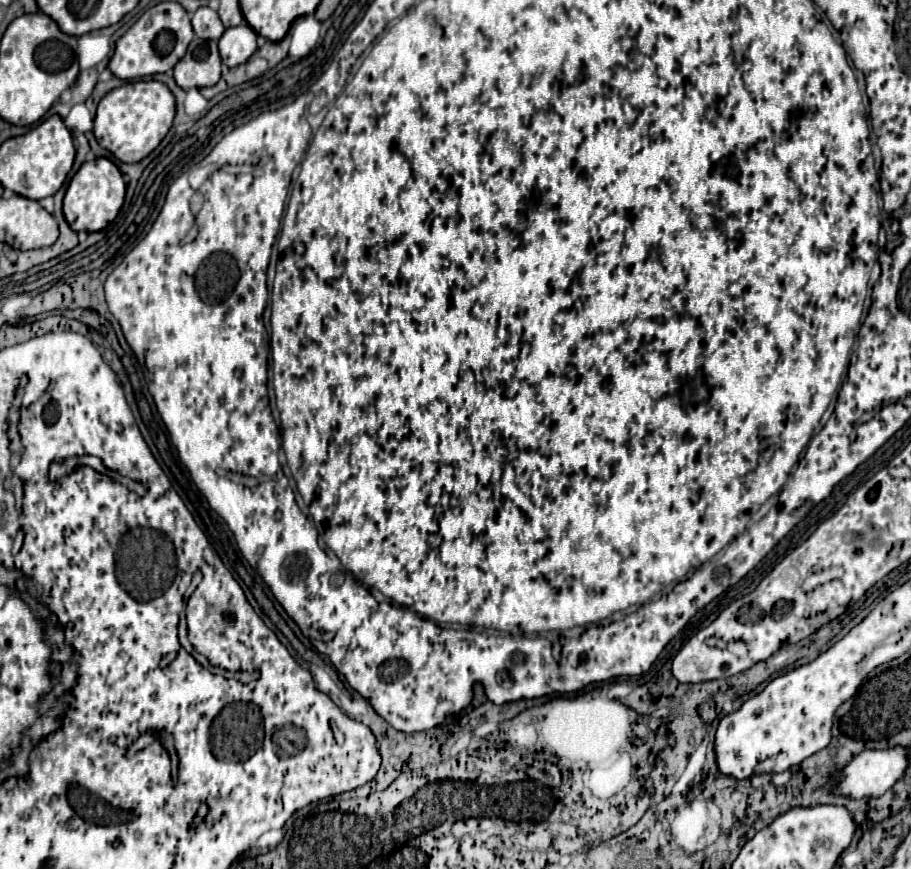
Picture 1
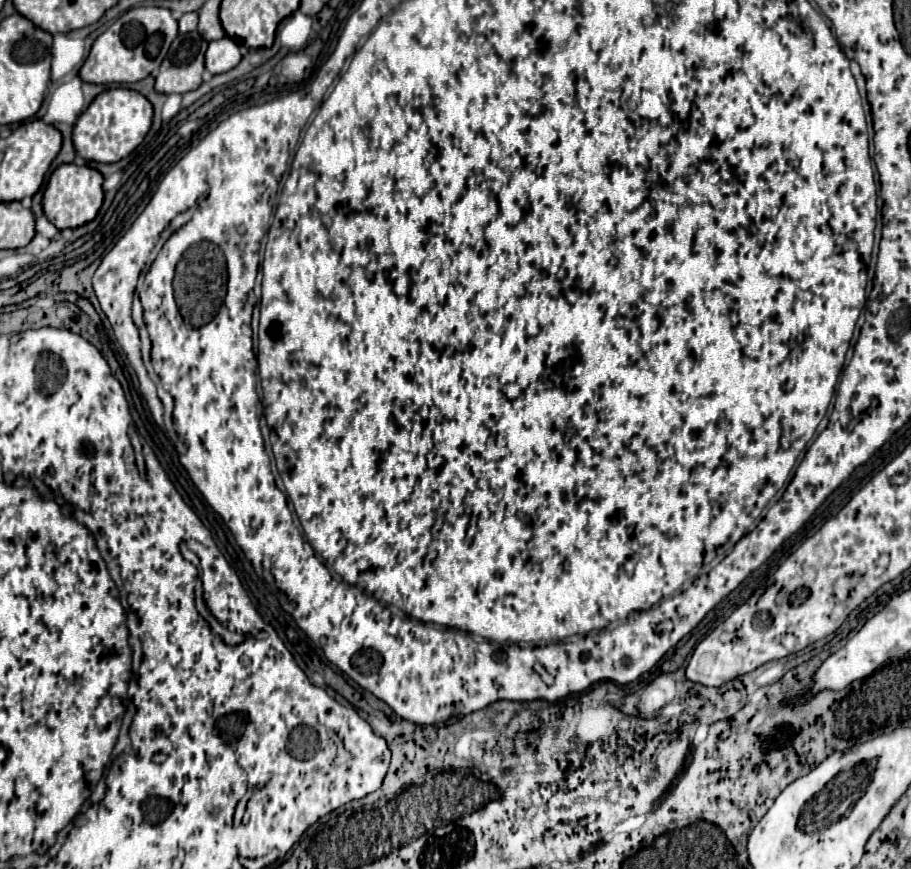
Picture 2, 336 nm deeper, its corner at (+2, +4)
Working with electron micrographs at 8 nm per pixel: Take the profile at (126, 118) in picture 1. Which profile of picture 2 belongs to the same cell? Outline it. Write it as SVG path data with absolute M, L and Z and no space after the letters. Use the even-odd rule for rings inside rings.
M114 87L100 93L74 125L74 147L86 161L116 163L130 155L148 135L152 127L152 103L138 91Z

